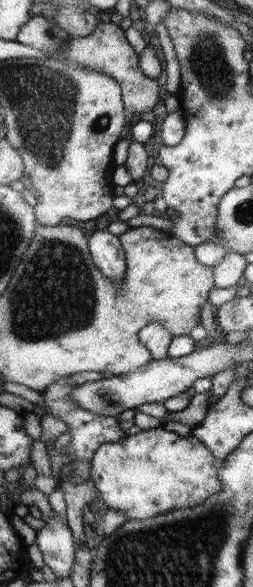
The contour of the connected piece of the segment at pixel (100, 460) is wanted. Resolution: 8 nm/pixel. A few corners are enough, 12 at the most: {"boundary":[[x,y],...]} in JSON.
{"boundary":[[162,426],[105,442],[90,478],[141,520],[199,505],[221,484],[191,434]]}

